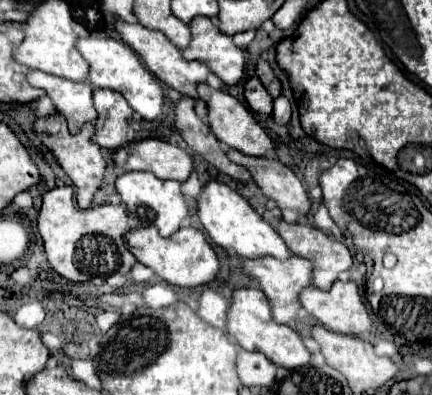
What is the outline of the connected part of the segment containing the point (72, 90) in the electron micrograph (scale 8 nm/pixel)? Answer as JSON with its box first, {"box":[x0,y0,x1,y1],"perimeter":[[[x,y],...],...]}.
{"box":[28,70,96,134],"perimeter":[[[30,70],[28,82],[34,88],[46,90],[58,112],[68,120],[68,130],[72,134],[78,134],[86,122],[96,122],[96,108],[92,102],[90,84],[76,84],[64,78],[56,78],[52,74],[44,74],[40,70]]]}

